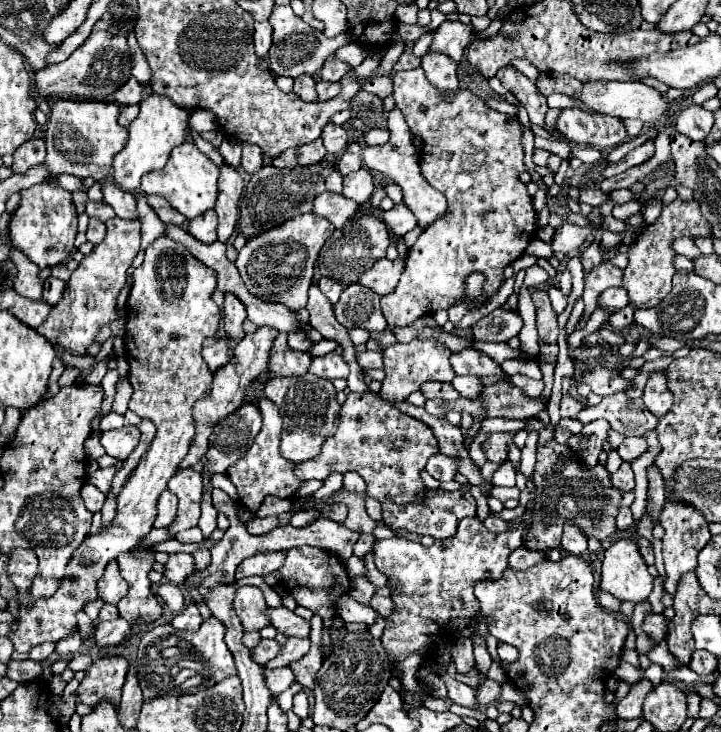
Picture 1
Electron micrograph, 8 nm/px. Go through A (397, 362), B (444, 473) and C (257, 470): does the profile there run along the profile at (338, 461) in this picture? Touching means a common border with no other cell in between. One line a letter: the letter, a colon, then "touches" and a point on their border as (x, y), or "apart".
A: touches (385, 399)
B: touches (429, 458)
C: touches (295, 474)

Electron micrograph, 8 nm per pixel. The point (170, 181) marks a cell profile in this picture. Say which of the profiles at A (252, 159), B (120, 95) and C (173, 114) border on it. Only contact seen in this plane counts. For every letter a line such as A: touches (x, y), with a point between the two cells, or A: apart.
A: apart
B: apart
C: touches (163, 166)

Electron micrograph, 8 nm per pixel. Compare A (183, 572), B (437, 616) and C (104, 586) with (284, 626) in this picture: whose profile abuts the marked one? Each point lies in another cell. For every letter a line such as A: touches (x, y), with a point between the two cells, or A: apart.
A: apart
B: apart
C: apart

